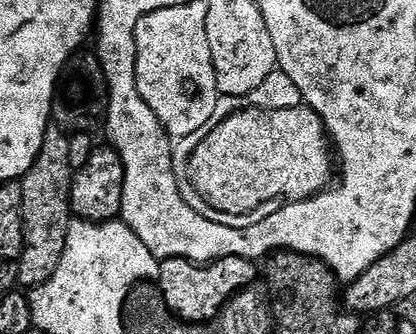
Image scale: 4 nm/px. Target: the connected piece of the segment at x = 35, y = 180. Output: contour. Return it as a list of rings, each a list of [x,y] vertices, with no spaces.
[[[49,127],[43,138],[43,146],[39,150],[39,158],[35,158],[31,170],[20,181],[25,249],[19,257],[19,280],[22,285],[26,284],[24,287],[29,290],[46,284],[55,274],[55,270],[59,270],[59,262],[63,258],[71,219],[69,195],[73,189],[75,175],[71,158],[67,158],[68,149],[69,136],[66,129]]]

